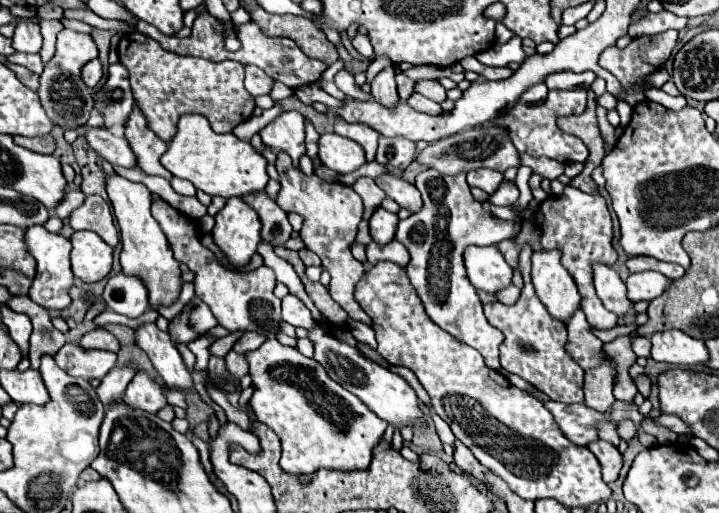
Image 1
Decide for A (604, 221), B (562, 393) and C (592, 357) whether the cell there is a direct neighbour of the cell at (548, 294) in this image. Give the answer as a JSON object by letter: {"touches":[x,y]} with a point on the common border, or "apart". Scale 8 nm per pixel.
{"A":{"touches":[566,270]},"B":{"touches":[536,293]},"C":{"touches":[572,314]}}

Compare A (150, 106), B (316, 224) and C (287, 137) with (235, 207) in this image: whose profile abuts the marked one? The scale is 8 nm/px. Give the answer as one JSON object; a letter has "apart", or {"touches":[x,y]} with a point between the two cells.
{"A":"apart","B":"apart","C":"apart"}

